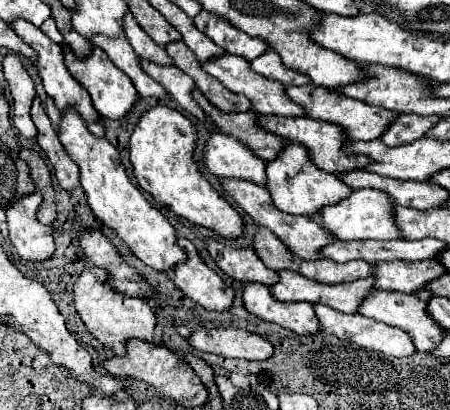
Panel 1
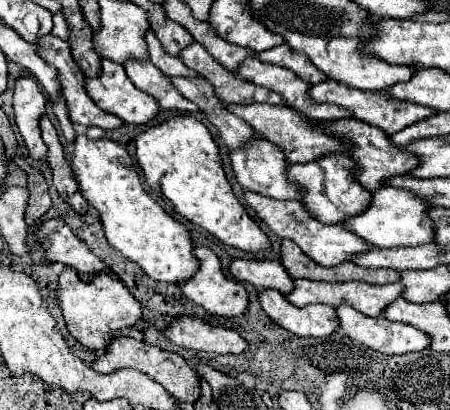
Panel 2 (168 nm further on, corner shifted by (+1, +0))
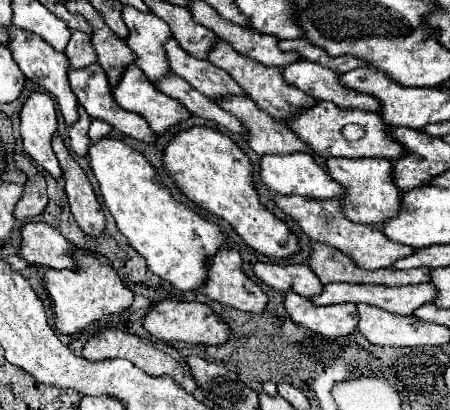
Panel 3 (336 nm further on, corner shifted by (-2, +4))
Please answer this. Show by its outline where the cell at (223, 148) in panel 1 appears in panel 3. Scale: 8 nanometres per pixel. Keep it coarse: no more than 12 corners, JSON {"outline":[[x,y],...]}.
{"outline":[[308,152],[266,154],[260,180],[276,194],[336,198],[344,188]]}

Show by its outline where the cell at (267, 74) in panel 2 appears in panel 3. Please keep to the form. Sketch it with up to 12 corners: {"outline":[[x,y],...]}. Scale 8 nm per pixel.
{"outline":[[298,60],[282,78],[342,110],[378,112],[378,100],[348,90],[340,74]]}

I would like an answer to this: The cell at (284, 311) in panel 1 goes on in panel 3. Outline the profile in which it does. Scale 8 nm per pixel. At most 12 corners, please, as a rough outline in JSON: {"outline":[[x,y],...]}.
{"outline":[[286,292],[292,322],[328,338],[356,330],[354,304],[314,306]]}

